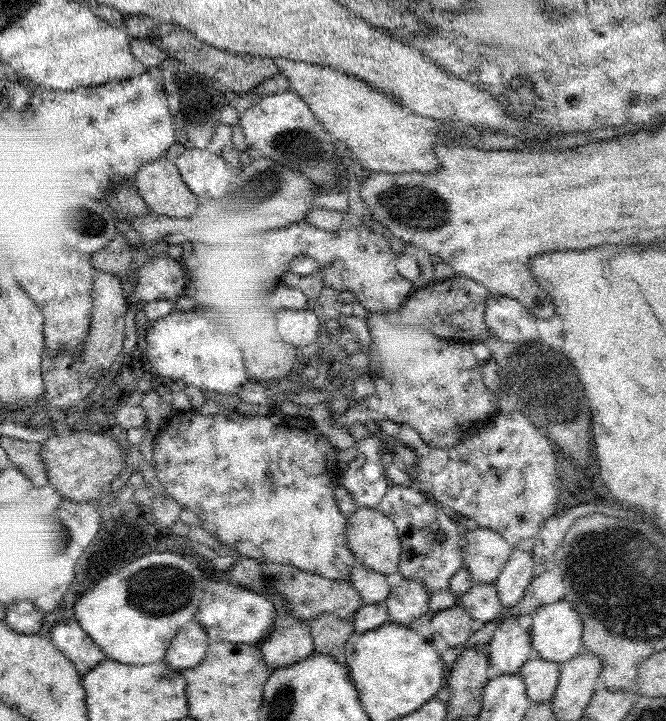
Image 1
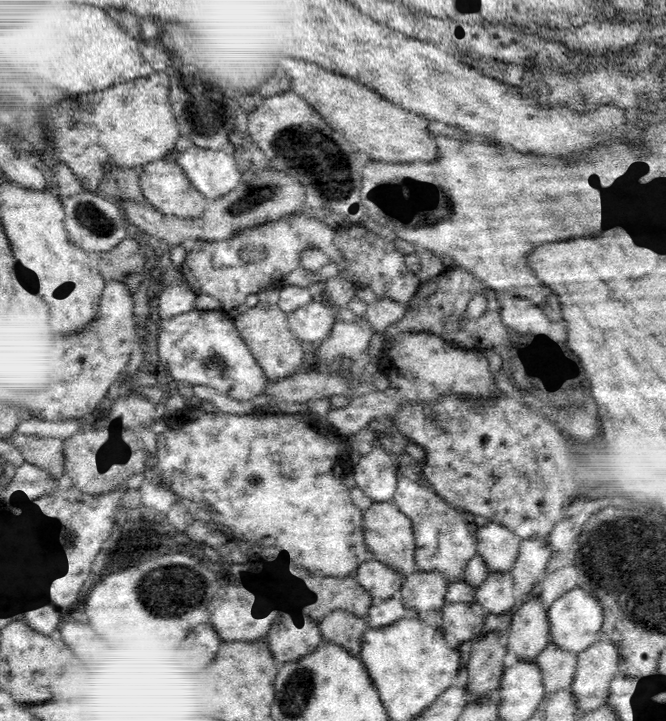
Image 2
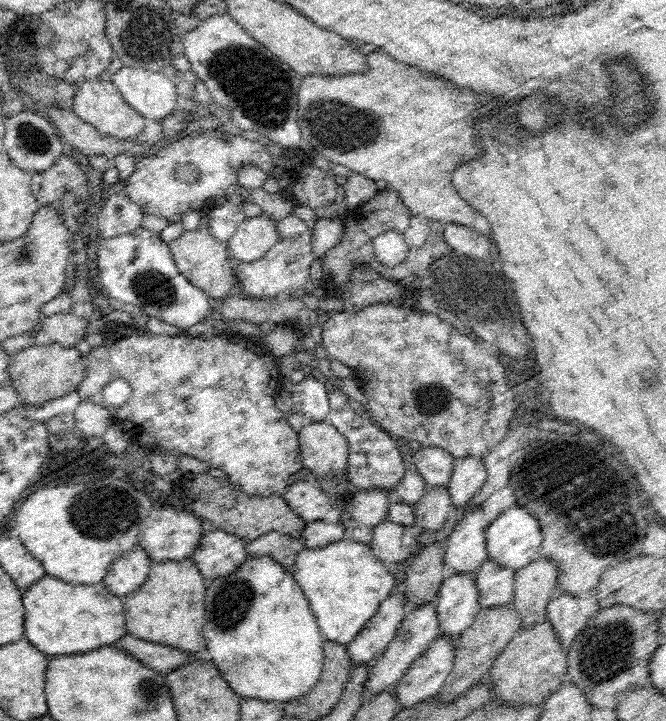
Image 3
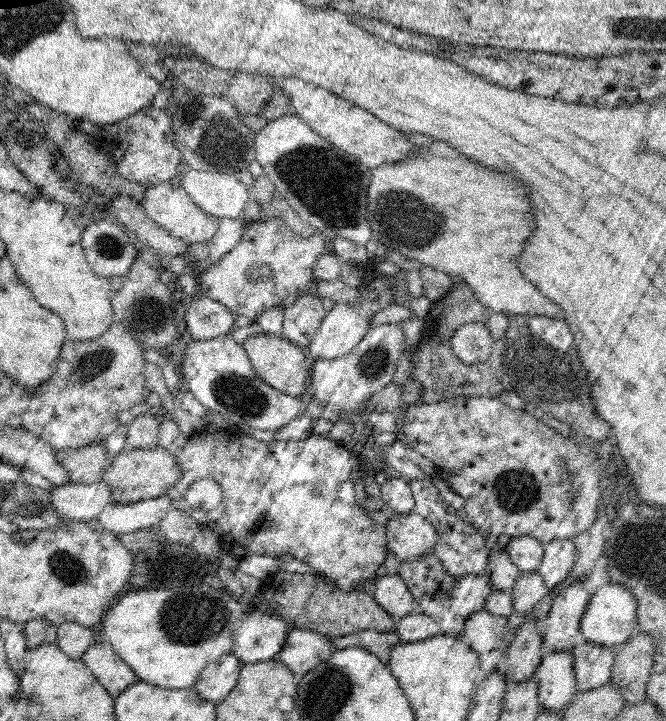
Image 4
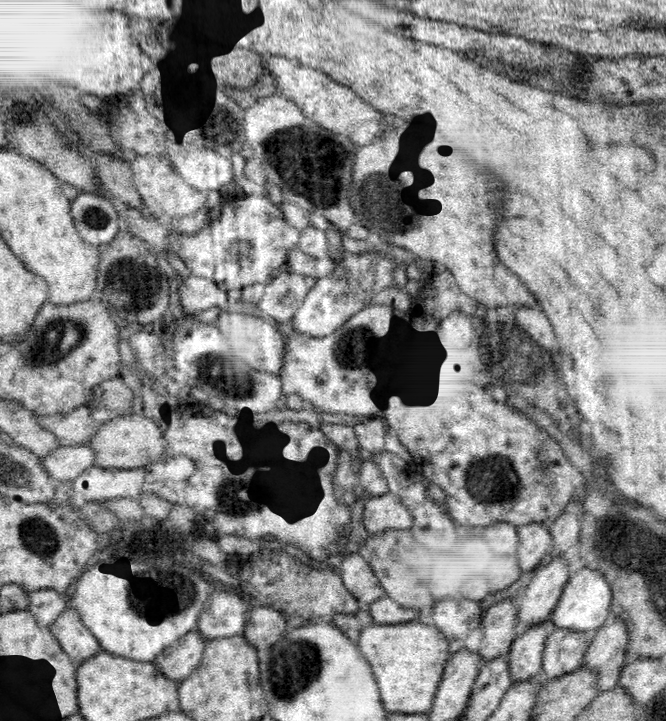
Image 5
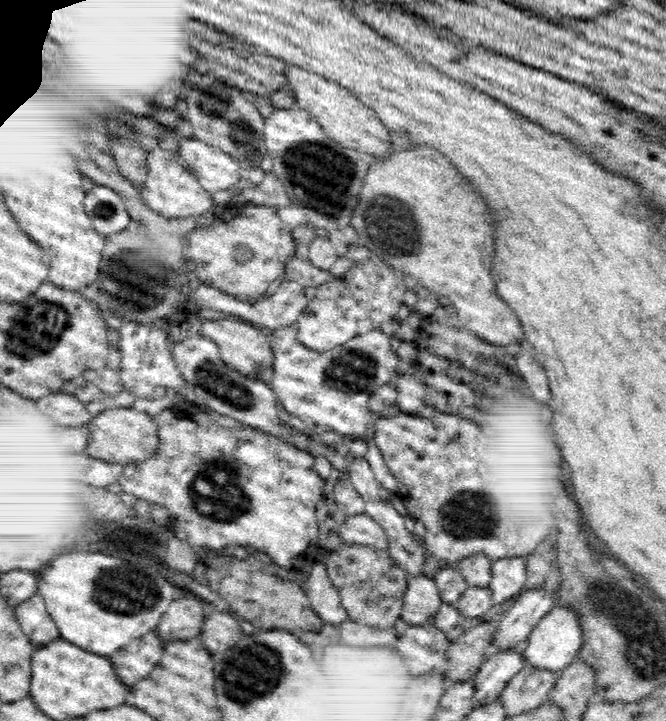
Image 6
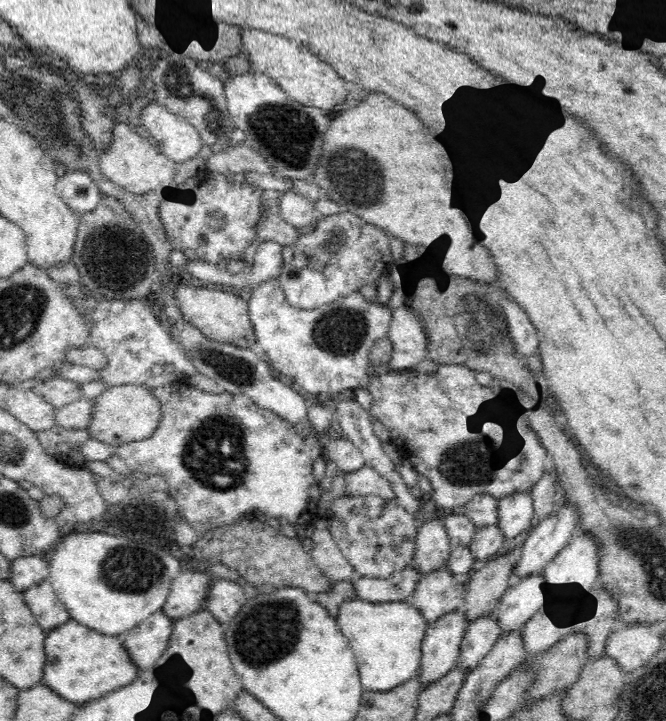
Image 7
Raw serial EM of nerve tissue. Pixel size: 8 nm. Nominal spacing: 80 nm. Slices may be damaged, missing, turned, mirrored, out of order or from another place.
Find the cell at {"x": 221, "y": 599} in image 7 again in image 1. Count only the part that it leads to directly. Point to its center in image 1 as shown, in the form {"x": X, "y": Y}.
{"x": 290, "y": 639}

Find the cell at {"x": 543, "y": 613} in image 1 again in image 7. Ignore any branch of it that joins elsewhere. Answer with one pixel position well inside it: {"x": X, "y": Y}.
{"x": 570, "y": 576}

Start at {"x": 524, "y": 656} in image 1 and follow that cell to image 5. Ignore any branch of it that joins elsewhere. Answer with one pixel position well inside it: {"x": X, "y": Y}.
{"x": 545, "y": 589}

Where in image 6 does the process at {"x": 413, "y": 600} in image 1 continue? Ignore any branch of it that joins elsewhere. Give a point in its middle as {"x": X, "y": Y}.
{"x": 423, "y": 600}

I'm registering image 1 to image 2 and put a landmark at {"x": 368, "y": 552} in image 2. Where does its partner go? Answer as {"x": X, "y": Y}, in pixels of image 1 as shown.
{"x": 355, "y": 555}

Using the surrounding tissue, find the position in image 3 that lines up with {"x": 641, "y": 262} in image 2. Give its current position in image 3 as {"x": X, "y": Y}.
{"x": 579, "y": 187}

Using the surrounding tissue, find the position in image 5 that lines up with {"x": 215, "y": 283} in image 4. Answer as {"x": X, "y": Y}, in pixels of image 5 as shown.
{"x": 200, "y": 258}

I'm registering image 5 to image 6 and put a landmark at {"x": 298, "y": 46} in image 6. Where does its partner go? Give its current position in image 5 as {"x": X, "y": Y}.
{"x": 266, "y": 34}

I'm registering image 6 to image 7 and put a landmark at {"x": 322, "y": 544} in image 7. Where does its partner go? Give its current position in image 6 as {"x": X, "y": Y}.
{"x": 315, "y": 585}

